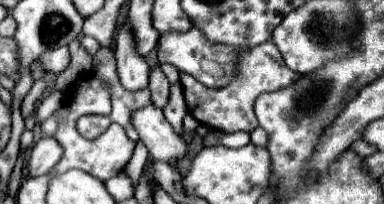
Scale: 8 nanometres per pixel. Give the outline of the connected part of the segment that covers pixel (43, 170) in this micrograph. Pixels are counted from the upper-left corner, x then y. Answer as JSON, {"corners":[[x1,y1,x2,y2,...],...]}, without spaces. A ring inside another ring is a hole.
{"corners":[[54,138,38,140,28,158,28,176,34,178,48,174,60,158,62,158,62,146]]}

